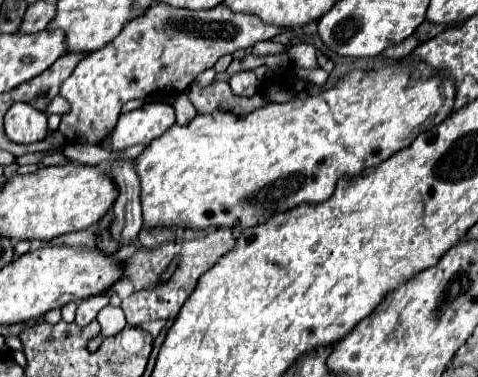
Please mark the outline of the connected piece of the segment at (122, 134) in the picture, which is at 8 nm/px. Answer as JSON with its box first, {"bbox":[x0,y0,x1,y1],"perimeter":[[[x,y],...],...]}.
{"bbox":[108,102,176,150],"perimeter":[[[162,102],[146,104],[142,108],[136,108],[120,116],[108,140],[108,148],[124,150],[136,144],[146,146],[154,138],[162,136],[174,122],[176,122],[174,108],[170,104],[162,104]]]}

